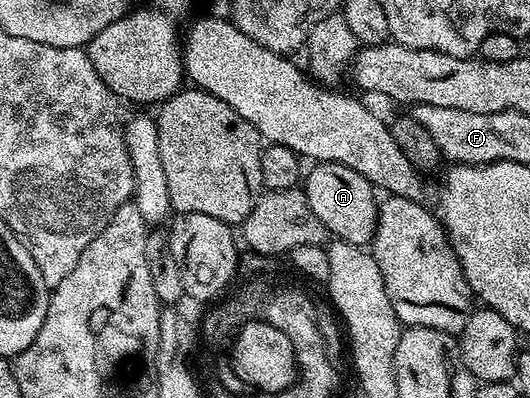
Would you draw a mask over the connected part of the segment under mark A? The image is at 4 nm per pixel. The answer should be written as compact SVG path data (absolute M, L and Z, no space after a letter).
M322 161L313 164L311 167L313 169L309 173L307 170L306 176L303 178L302 188L310 207L314 210L314 215L318 215L318 219L322 219L322 223L335 240L365 247L371 246L372 237L376 233L378 211L380 210L376 186L369 183L362 175L358 175L358 171L354 171L337 161Z

